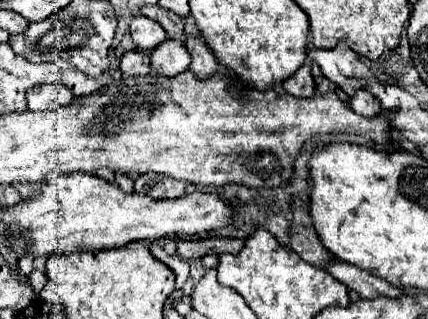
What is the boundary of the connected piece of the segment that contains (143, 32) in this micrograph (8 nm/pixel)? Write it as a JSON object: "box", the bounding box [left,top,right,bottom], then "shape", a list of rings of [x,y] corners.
{"box":[129,16,167,52],"shape":[[[133,16],[129,24],[129,32],[139,52],[151,52],[157,44],[161,44],[167,38],[163,26],[145,16]]]}

